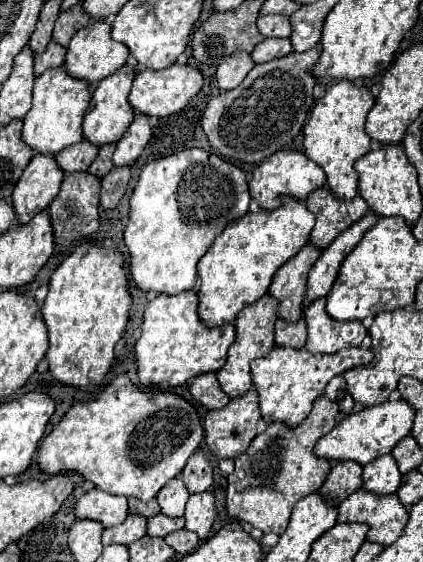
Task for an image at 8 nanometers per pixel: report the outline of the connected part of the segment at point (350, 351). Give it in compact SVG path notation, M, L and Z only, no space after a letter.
M274 347L270 355L254 359L254 363L250 363L252 383L258 391L260 413L266 421L298 427L310 413L314 399L324 393L324 387L334 375L340 375L354 367L364 367L370 361L372 353L362 347L346 347L334 355L310 355L306 349L290 351L290 347Z

